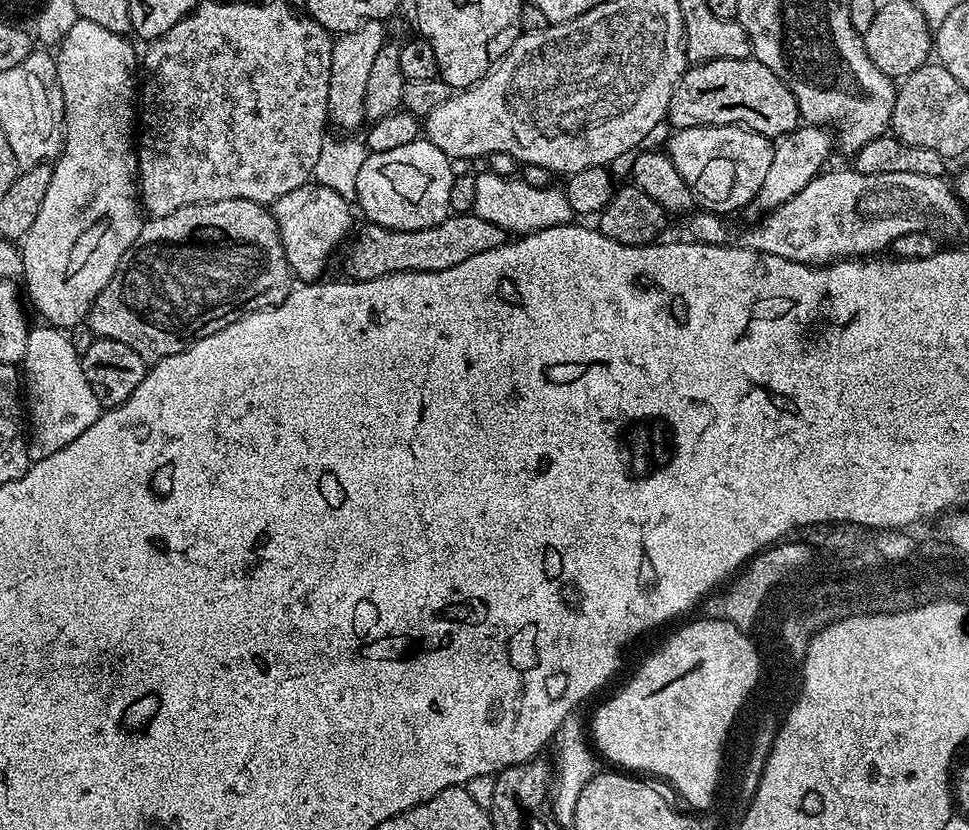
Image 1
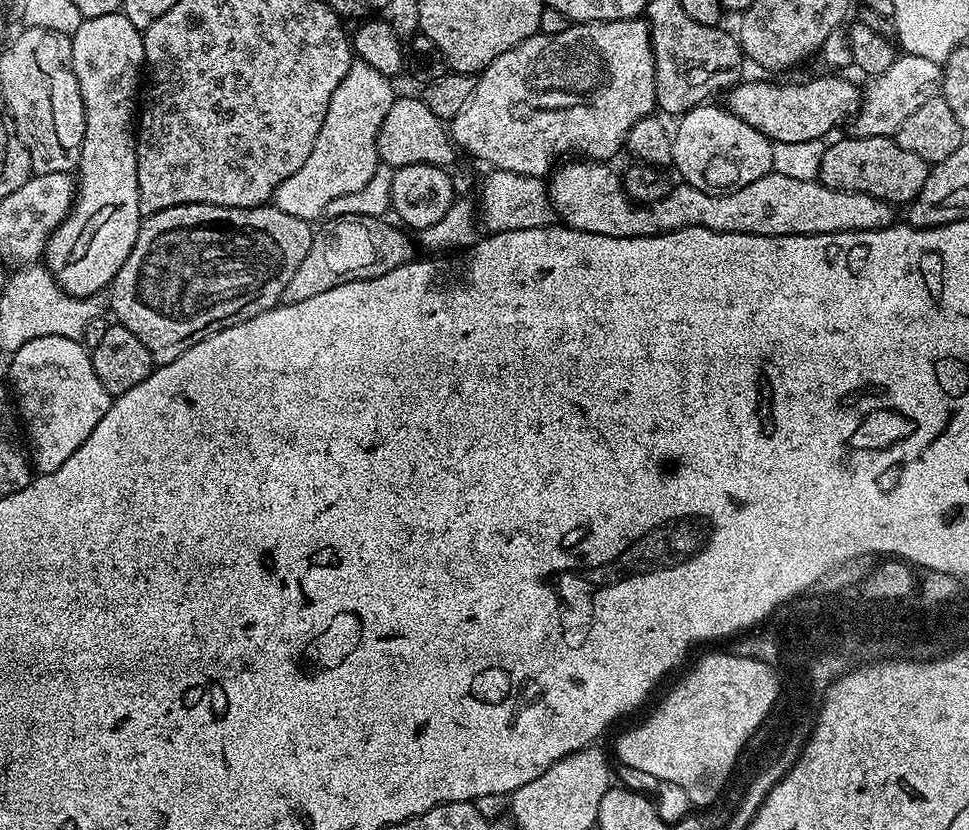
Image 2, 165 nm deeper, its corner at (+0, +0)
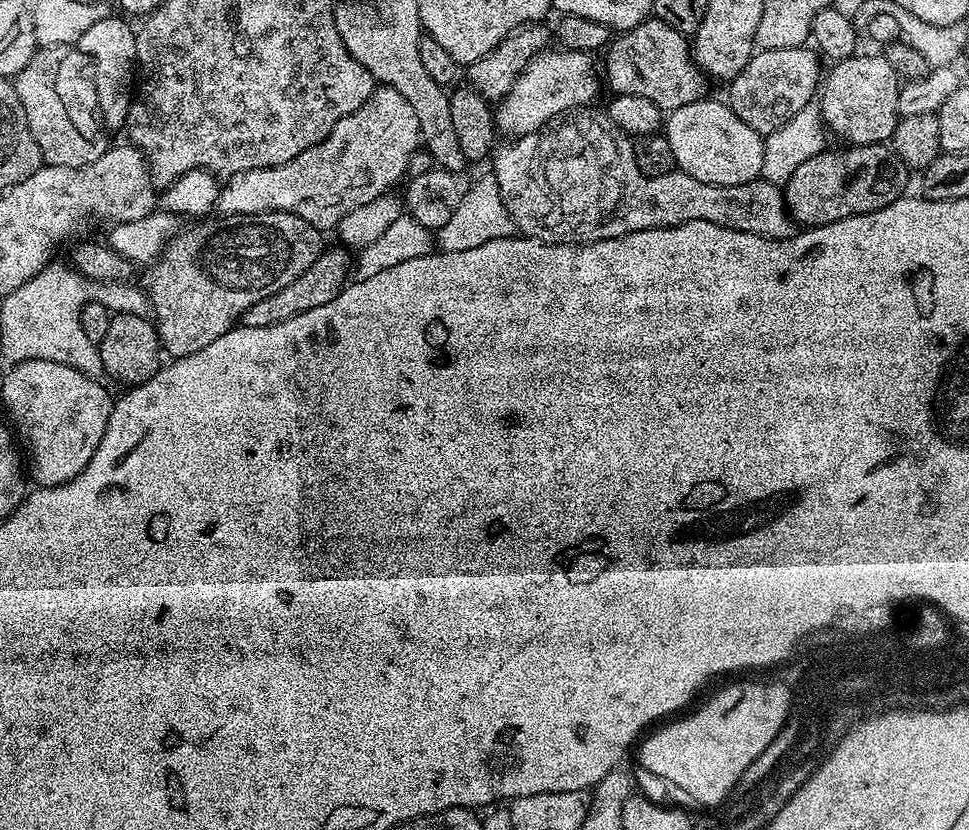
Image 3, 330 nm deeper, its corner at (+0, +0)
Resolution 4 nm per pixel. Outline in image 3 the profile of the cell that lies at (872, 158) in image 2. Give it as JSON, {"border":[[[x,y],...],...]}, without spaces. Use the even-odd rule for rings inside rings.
{"border":[[[887,143],[854,144],[845,149],[845,152],[825,150],[807,159],[783,186],[784,204],[797,225],[803,226],[805,229],[821,228],[824,224],[838,222],[842,218],[882,210],[905,195],[907,188],[904,187],[908,184],[910,169],[900,161],[898,154],[892,151]]]}

